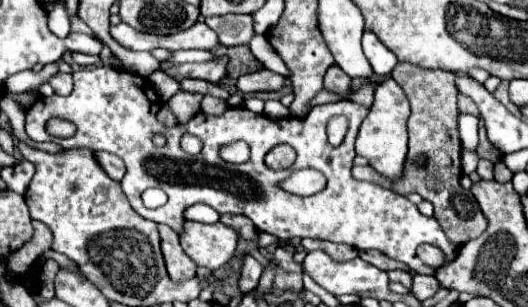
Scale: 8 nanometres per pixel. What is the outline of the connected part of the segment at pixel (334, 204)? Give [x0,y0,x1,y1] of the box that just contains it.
[25,66,459,276]

